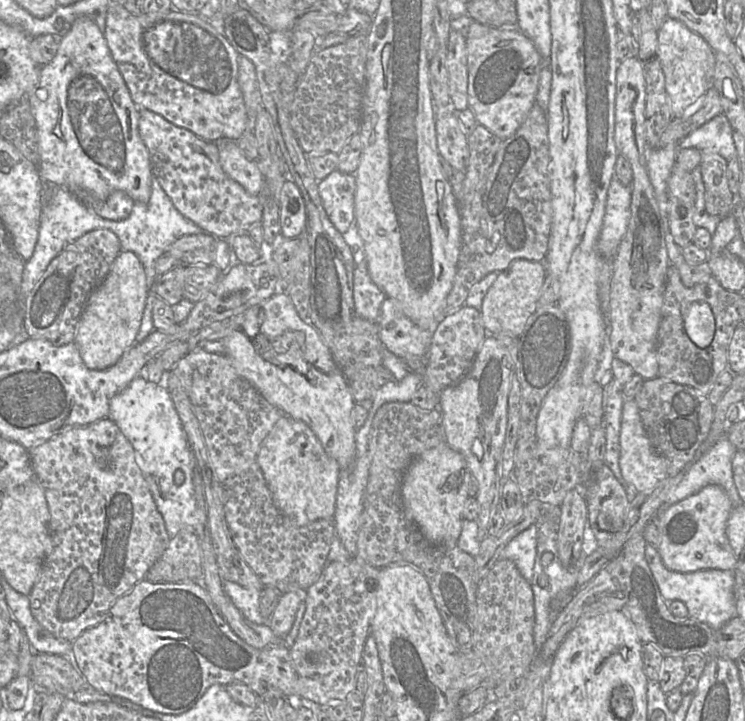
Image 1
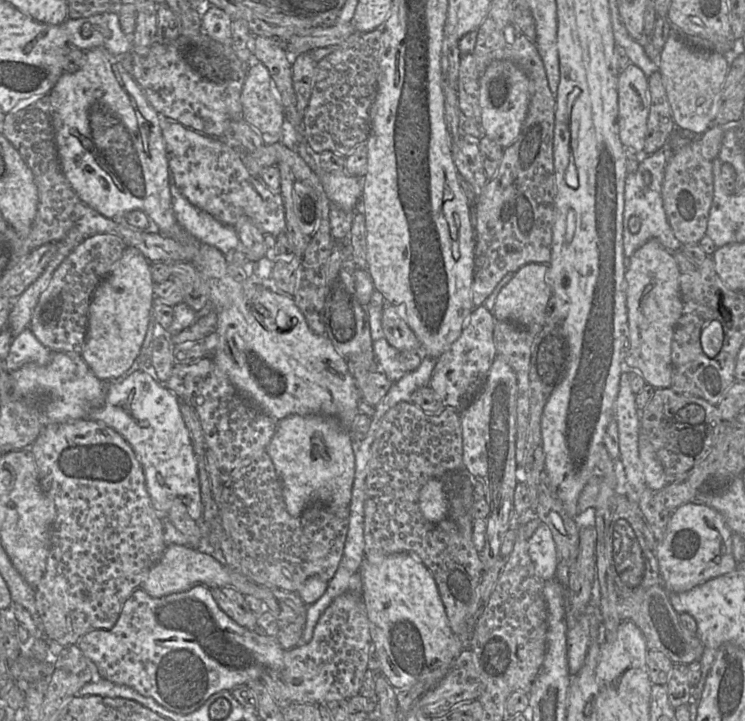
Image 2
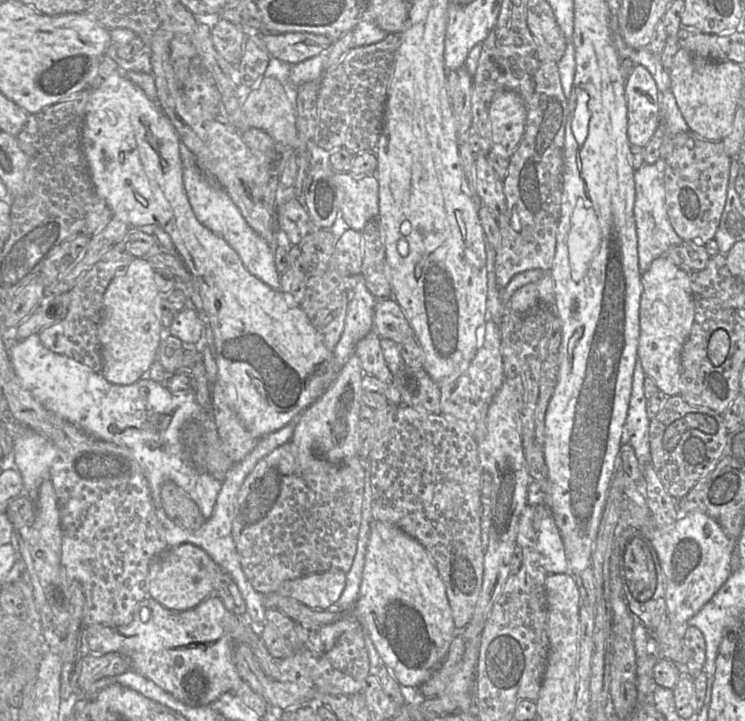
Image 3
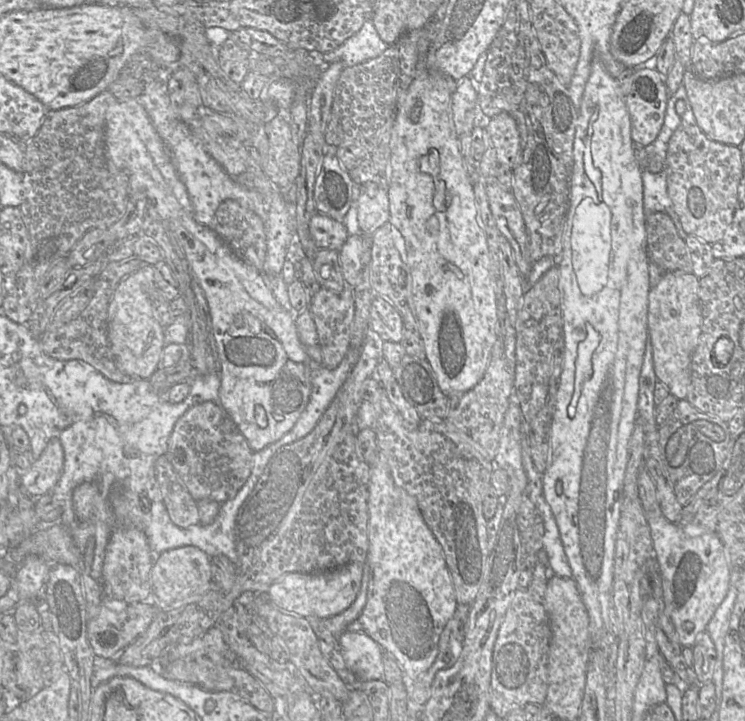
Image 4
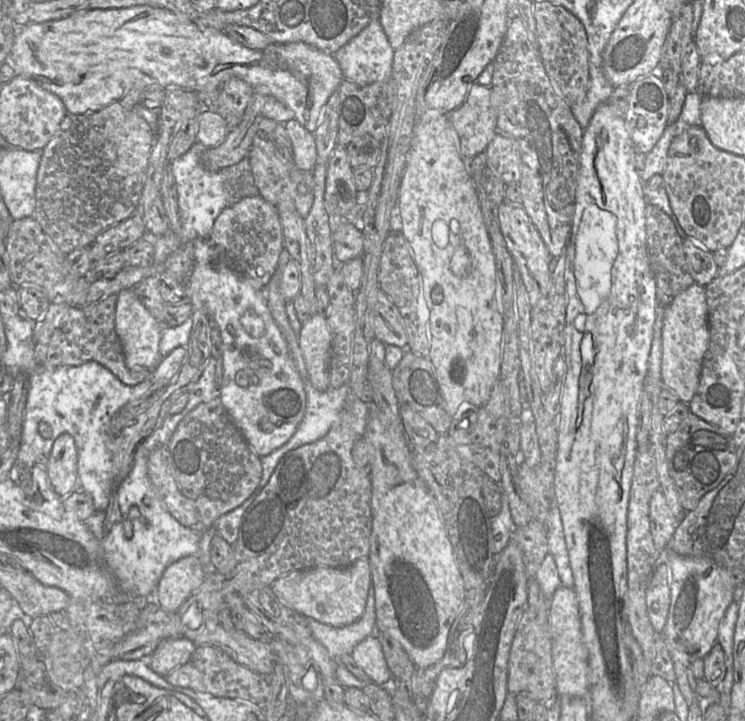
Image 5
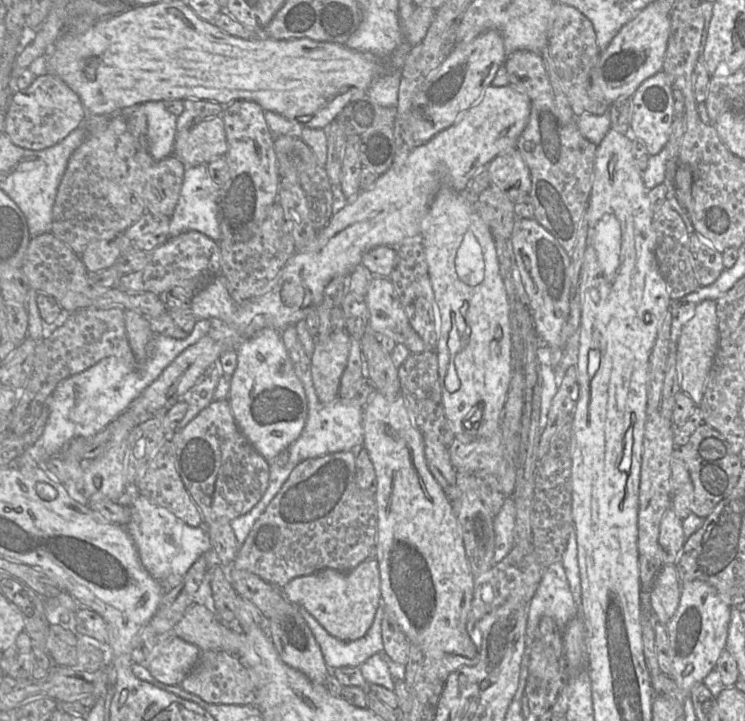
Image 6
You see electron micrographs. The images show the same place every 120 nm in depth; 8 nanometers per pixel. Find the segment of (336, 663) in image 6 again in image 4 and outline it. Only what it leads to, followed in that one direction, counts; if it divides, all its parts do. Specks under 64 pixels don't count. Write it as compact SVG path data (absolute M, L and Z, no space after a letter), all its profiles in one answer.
M364 562L361 587L352 605L344 612L333 617L326 619L310 619L316 636L317 631L327 631L338 637L342 632L347 630L349 624L361 615L367 601L368 578L369 568L367 563Z

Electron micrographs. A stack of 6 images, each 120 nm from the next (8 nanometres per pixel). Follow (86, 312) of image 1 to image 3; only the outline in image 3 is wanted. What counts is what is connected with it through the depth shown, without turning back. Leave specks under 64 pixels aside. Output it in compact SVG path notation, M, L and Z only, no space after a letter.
M134 257L109 283L103 297L103 316L98 330L103 366L102 376L110 383L130 385L145 377L164 336L154 312L158 293L154 269L147 259Z

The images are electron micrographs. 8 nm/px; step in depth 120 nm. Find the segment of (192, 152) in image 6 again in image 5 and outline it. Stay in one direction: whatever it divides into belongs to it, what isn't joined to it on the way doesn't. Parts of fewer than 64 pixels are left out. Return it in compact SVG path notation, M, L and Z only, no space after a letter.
M202 109L198 114L195 143L205 149L214 148L226 140L229 131L230 127L221 114Z

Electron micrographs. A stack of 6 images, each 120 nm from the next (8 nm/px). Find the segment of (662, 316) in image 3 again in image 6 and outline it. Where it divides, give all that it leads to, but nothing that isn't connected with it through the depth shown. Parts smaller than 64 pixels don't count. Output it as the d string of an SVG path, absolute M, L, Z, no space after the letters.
M704 300L697 305L693 317L683 326L677 344L677 371L680 389L698 405L704 385L718 349L719 332L716 302Z

